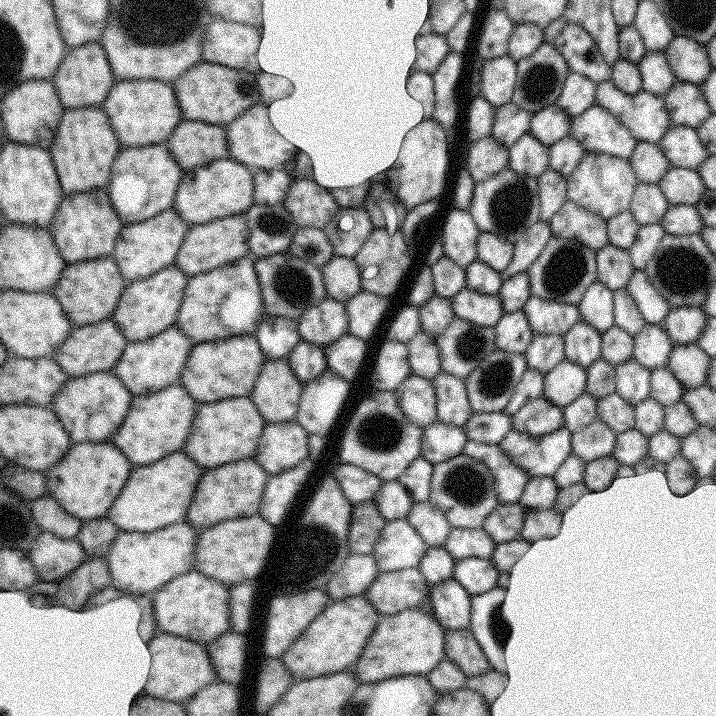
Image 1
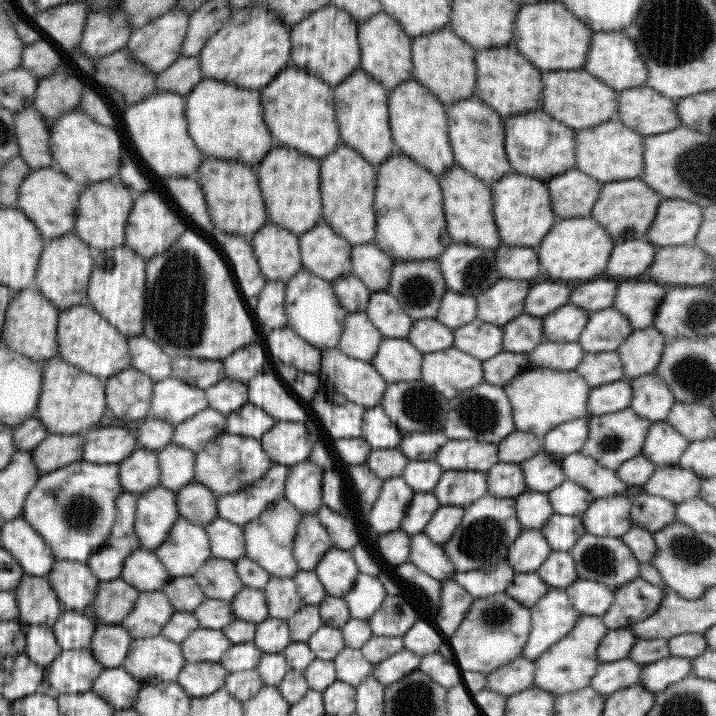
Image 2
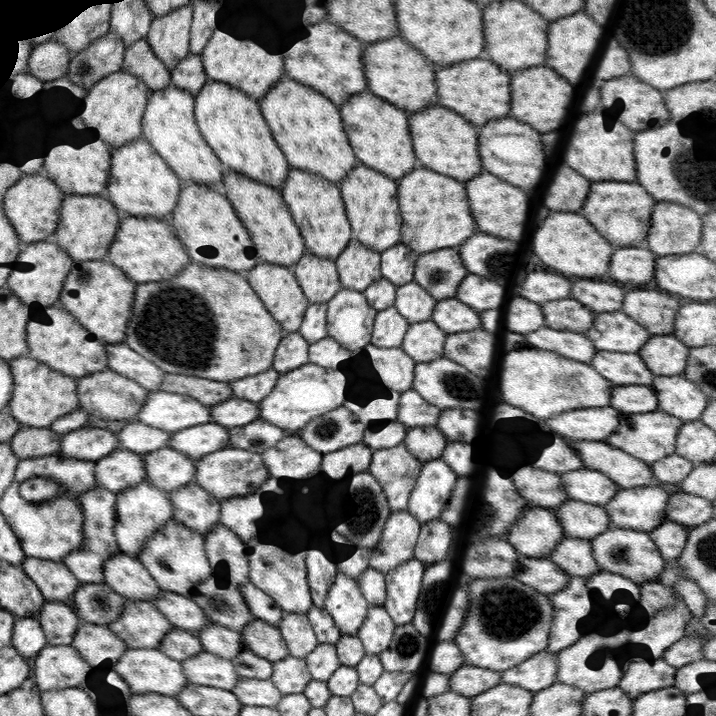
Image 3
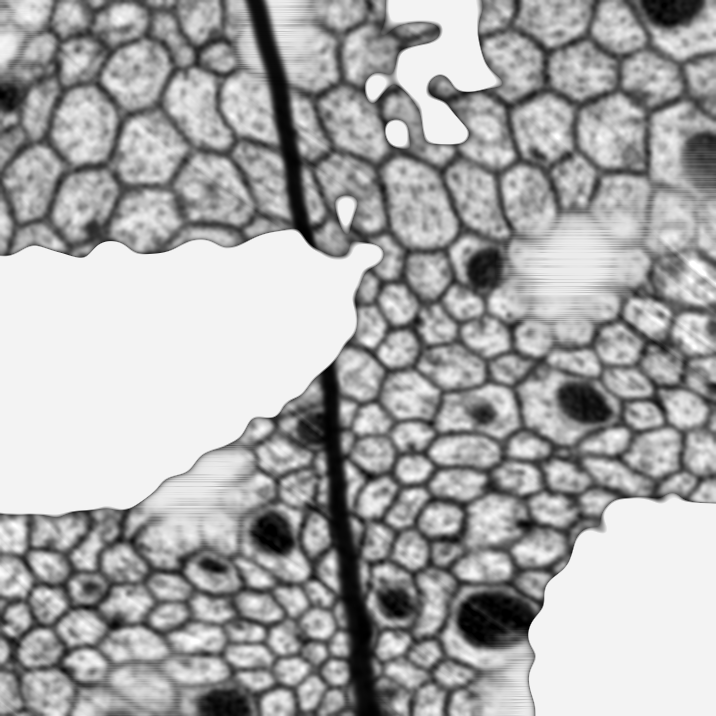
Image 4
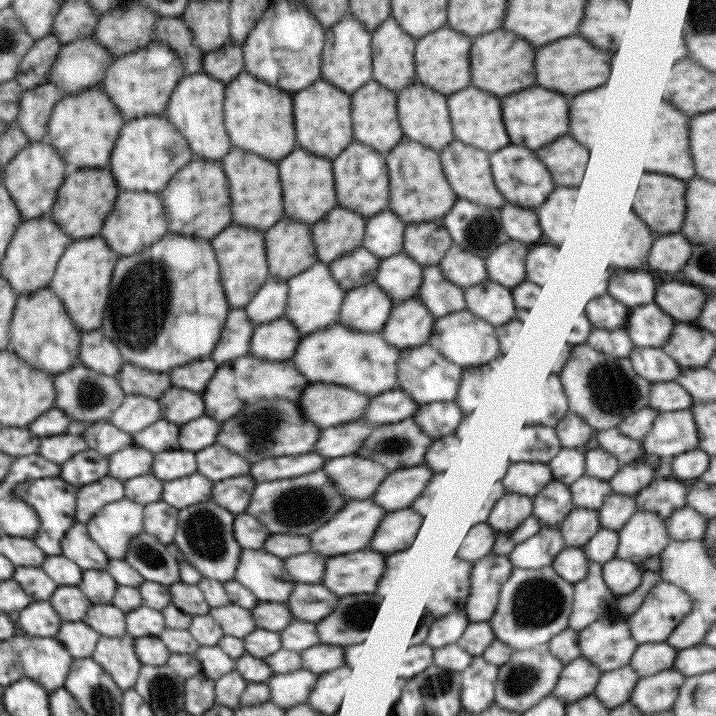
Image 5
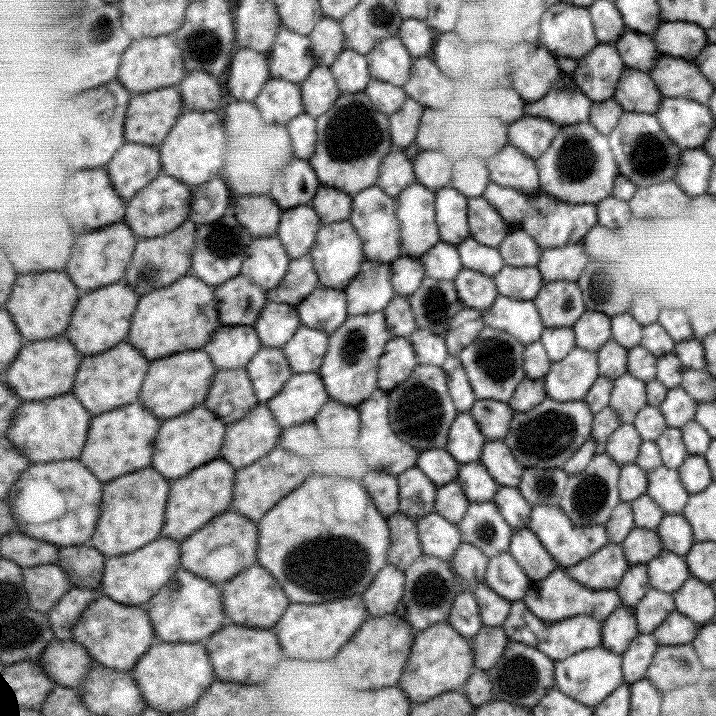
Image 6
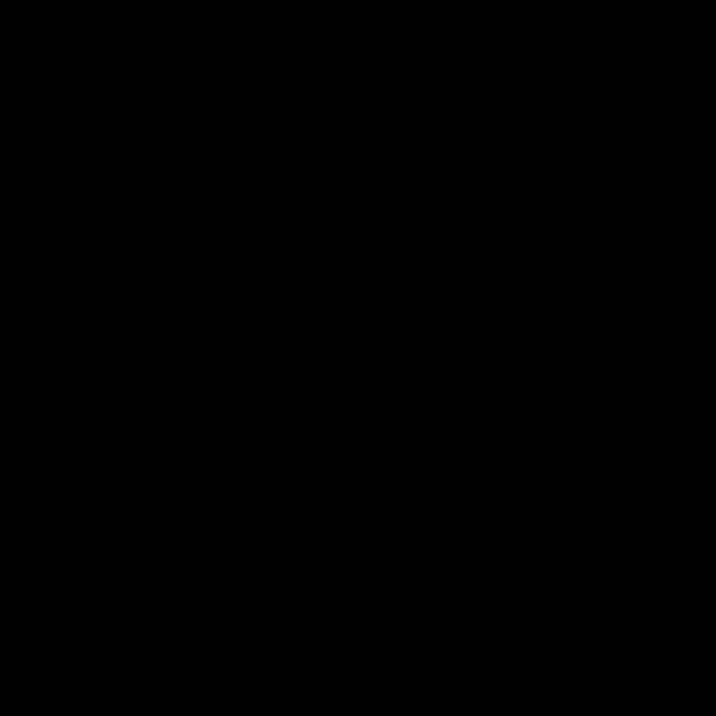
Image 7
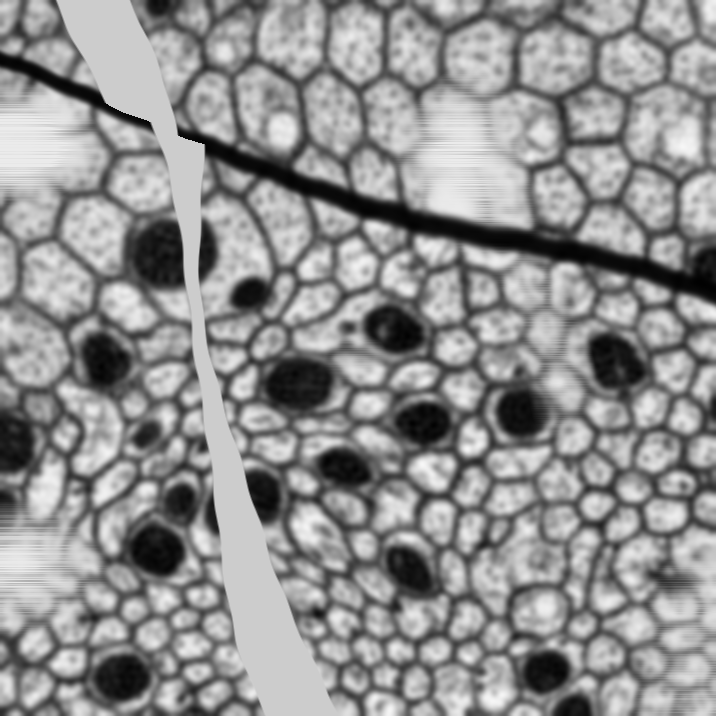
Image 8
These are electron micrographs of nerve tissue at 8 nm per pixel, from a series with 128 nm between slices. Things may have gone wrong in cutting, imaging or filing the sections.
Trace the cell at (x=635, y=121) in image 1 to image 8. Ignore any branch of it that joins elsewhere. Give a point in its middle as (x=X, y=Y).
(x=635, y=627)

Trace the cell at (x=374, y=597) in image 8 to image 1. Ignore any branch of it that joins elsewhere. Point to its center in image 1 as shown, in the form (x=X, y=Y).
(x=584, y=345)

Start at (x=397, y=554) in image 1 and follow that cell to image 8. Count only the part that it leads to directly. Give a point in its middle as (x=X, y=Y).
(x=163, y=381)

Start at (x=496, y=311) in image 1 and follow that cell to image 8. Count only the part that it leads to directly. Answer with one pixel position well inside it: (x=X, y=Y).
(x=431, y=472)

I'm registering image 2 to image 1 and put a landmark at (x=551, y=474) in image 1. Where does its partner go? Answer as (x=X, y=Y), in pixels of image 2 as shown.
(x=252, y=559)

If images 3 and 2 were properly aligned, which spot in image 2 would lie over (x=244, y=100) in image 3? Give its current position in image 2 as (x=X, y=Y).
(x=247, y=86)

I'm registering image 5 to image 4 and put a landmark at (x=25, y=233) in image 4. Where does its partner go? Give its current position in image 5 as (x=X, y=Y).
(x=25, y=234)

